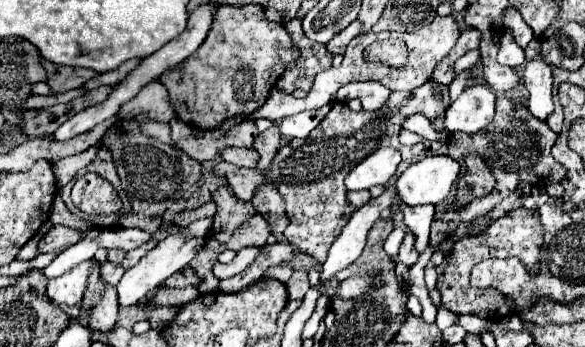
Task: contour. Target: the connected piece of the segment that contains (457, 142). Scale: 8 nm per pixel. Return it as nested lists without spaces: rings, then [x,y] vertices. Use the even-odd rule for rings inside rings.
[[[507,98],[497,100],[495,120],[485,130],[481,130],[477,134],[461,134],[461,132],[451,134],[451,138],[449,138],[451,156],[455,156],[463,164],[467,152],[481,154],[481,158],[485,158],[485,164],[493,170],[493,174],[497,178],[497,186],[491,194],[471,202],[469,208],[465,208],[461,212],[461,222],[475,222],[479,216],[489,214],[503,198],[507,198],[517,188],[517,182],[521,180],[521,176],[527,178],[529,174],[537,174],[537,186],[561,182],[565,178],[565,168],[559,166],[559,162],[551,156],[551,148],[553,148],[555,140],[557,140],[557,134],[553,130],[549,130],[547,122],[537,122],[537,118],[533,118],[533,114],[527,112],[527,106],[515,106]],[[533,154],[537,154],[537,164],[533,162]]]

